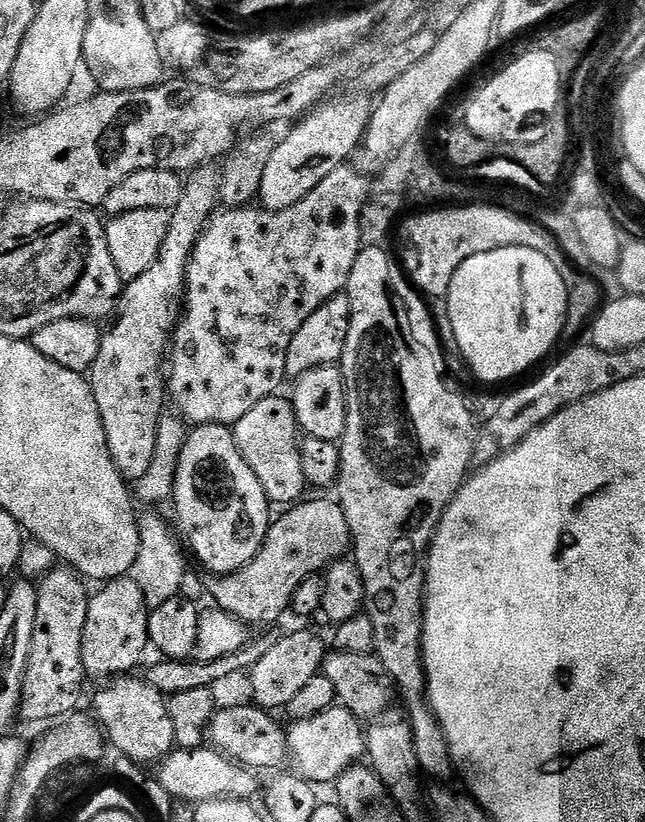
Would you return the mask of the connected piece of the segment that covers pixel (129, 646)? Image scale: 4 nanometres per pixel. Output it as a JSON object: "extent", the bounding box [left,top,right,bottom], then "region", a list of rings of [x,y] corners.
{"extent":[82,575,150,678],"region":[[[131,575],[120,576],[116,580],[109,580],[103,585],[100,593],[93,595],[88,601],[86,610],[86,626],[82,629],[82,666],[85,677],[104,676],[103,678],[115,678],[131,673],[132,668],[140,660],[144,648],[148,643],[148,613],[150,611],[143,597],[141,587],[131,578]]]}

